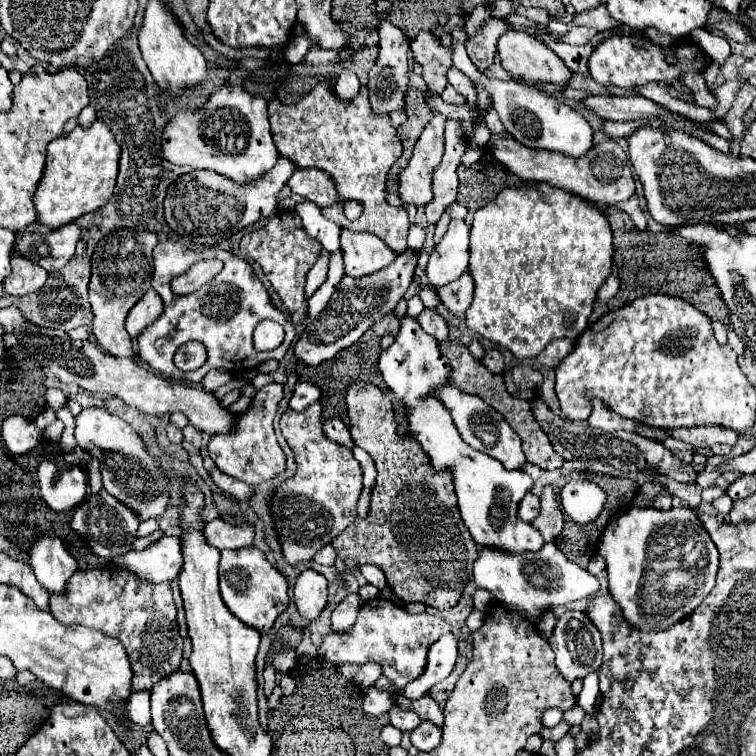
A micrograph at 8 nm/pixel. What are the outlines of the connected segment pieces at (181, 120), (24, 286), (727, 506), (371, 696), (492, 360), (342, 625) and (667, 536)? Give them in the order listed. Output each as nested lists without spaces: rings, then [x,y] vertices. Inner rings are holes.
[[[230,85],[216,89],[208,99],[206,109],[200,107],[196,113],[178,113],[164,129],[162,149],[164,157],[174,165],[210,169],[240,185],[260,179],[278,161],[278,149],[270,133],[266,101],[250,95],[242,87],[230,89]]]
[[[14,255],[12,257],[12,275],[6,277],[2,281],[2,285],[8,295],[28,295],[28,293],[42,289],[42,285],[46,283],[46,277],[48,277],[48,273],[42,267],[38,267],[34,261]]]
[[[724,491],[724,495],[720,495],[718,499],[714,499],[714,501],[712,501],[712,505],[714,505],[714,509],[716,509],[718,513],[728,515],[728,513],[730,513],[730,509],[732,509],[732,499],[730,499],[730,495]]]
[[[366,687],[364,689],[364,711],[372,717],[386,715],[394,705],[394,699],[388,691],[380,691],[376,687]]]
[[[498,349],[486,351],[482,363],[484,363],[492,373],[502,373],[502,371],[504,371],[504,357],[502,357],[502,353],[500,353]]]
[[[348,595],[334,611],[332,611],[332,631],[334,633],[344,633],[350,629],[350,625],[354,625],[356,615],[362,607],[362,599],[360,595]]]
[[[632,507],[602,531],[598,553],[606,561],[608,591],[636,629],[670,629],[692,613],[714,589],[718,551],[690,507],[670,511]],[[668,553],[688,553],[682,557]]]

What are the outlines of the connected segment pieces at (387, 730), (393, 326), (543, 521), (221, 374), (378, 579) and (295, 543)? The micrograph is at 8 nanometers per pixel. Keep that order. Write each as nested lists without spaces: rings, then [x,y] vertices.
[[[388,724],[382,728],[380,739],[382,739],[386,745],[390,745],[390,747],[392,747],[392,745],[398,745],[400,739],[402,739],[402,731],[396,729],[393,725]]]
[[[384,315],[380,321],[376,321],[374,325],[372,325],[372,331],[378,335],[378,337],[382,337],[384,333],[392,333],[392,335],[396,335],[398,333],[398,319],[394,317],[394,315]]]
[[[544,487],[540,497],[540,515],[532,521],[536,529],[542,533],[542,537],[558,537],[564,525],[564,513],[560,503],[556,501],[556,495],[552,487]]]
[[[212,369],[204,379],[202,379],[202,387],[206,391],[216,391],[218,387],[226,385],[232,379],[232,375],[226,369]]]
[[[364,565],[360,571],[362,571],[362,575],[366,577],[368,583],[376,585],[378,589],[384,589],[386,587],[386,577],[384,577],[382,569],[378,569],[376,565]]]
[[[312,403],[300,413],[288,409],[280,419],[282,435],[298,463],[296,475],[276,489],[272,501],[276,533],[290,565],[312,561],[324,545],[332,543],[356,519],[356,503],[362,491],[362,469],[358,461],[348,447],[324,437],[320,411],[320,403]]]

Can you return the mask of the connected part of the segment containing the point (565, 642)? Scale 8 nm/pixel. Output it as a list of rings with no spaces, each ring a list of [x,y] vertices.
[[[568,609],[564,615],[560,615],[548,641],[550,641],[550,647],[556,653],[556,667],[560,669],[560,673],[568,681],[584,679],[588,673],[600,669],[600,665],[602,665],[602,639],[600,639],[600,631],[592,625],[592,621],[588,619],[588,615],[584,611]]]

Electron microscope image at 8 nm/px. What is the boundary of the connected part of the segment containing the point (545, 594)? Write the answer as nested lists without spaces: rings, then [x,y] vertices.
[[[544,543],[536,553],[500,553],[498,549],[478,547],[478,557],[472,569],[476,587],[488,589],[502,605],[520,611],[530,621],[538,621],[540,613],[564,603],[586,599],[600,587],[598,579],[580,565],[568,561],[554,543]]]

